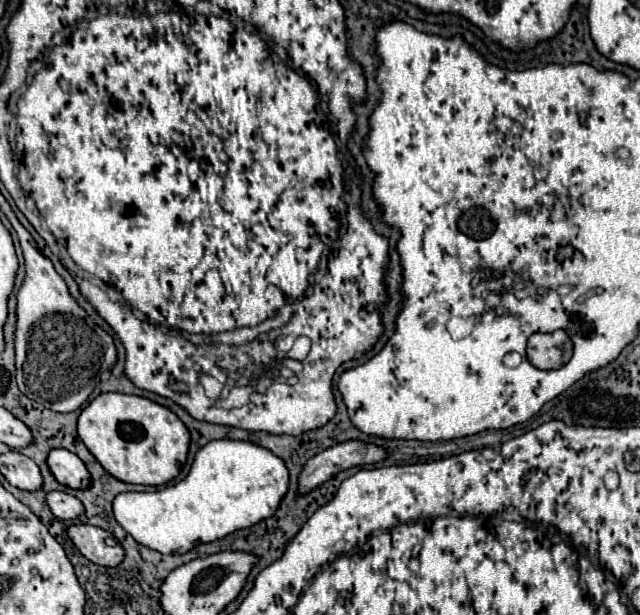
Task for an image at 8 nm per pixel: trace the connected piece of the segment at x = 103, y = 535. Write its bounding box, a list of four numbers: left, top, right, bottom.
[67,524,125,568]

